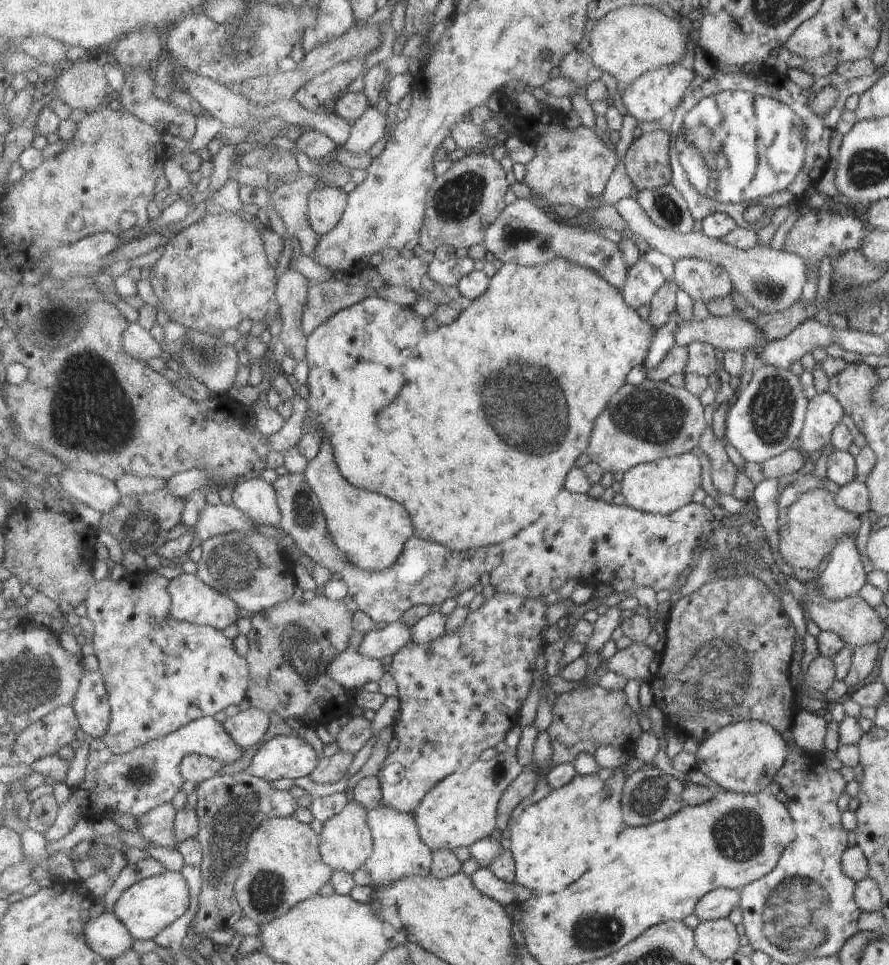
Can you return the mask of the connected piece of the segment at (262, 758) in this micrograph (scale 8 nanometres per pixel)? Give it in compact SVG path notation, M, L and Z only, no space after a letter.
M278 735L264 743L255 754L250 772L267 781L310 778L321 761L306 739L297 735Z

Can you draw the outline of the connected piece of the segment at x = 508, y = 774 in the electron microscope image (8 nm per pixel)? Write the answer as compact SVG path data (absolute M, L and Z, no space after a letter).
M509 750L500 753L490 761L476 761L466 772L456 773L443 780L418 807L414 813L418 820L419 831L424 842L433 850L443 851L444 849L458 850L458 848L469 848L479 840L491 837L496 828L499 828L500 805L506 791L512 786L515 780L520 778L524 772L518 756Z

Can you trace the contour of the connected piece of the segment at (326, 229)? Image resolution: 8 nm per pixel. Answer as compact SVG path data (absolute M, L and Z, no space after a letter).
M329 182L324 189L316 190L312 193L311 201L309 202L309 219L318 234L321 234L321 236L327 235L340 224L348 208L350 197L351 194L347 194L341 189L337 182Z

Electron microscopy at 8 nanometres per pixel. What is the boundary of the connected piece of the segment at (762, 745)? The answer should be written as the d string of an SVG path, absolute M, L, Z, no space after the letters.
M740 721L703 740L693 757L695 768L726 793L753 795L768 790L788 753L787 743L771 726L760 721Z

